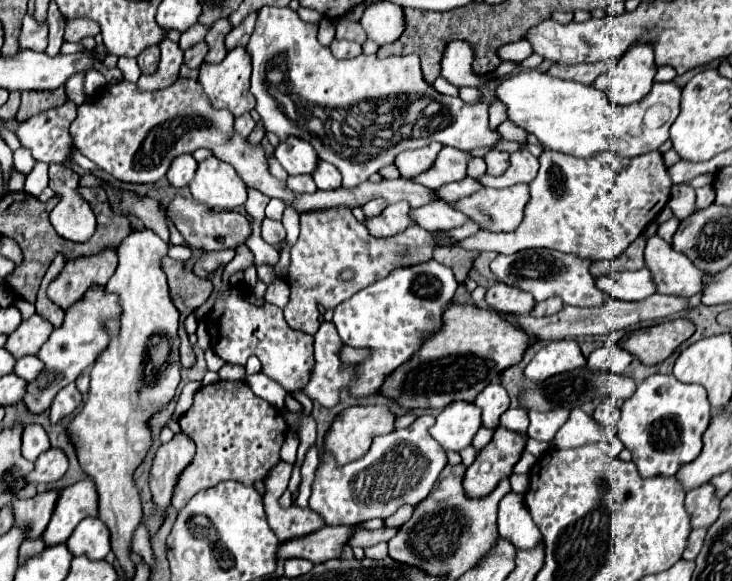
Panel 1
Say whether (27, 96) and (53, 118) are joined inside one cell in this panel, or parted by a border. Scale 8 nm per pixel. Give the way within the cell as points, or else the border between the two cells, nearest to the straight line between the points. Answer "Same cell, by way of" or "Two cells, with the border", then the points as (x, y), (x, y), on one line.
Two cells, with the border (20, 122), (38, 113), (42, 113), (42, 111), (59, 107), (67, 100)

